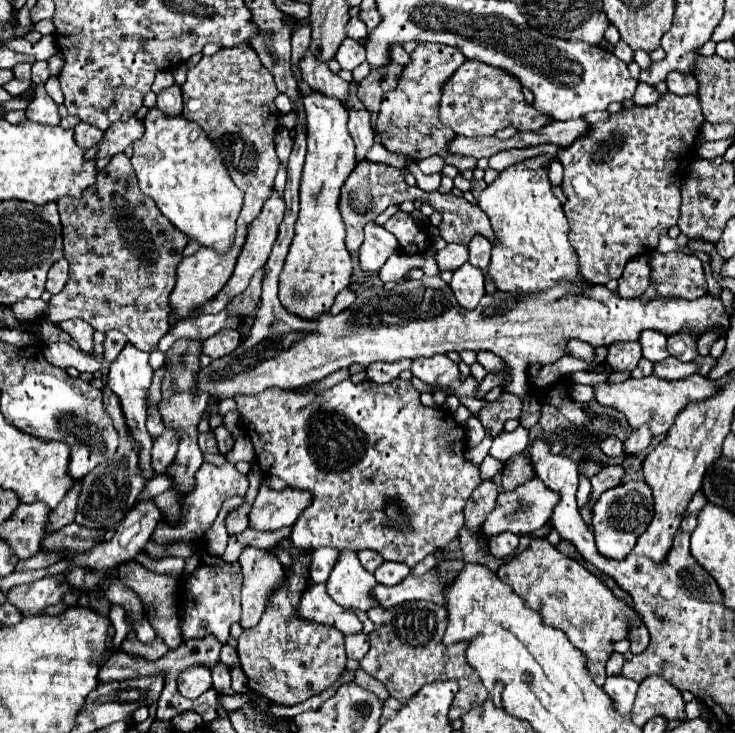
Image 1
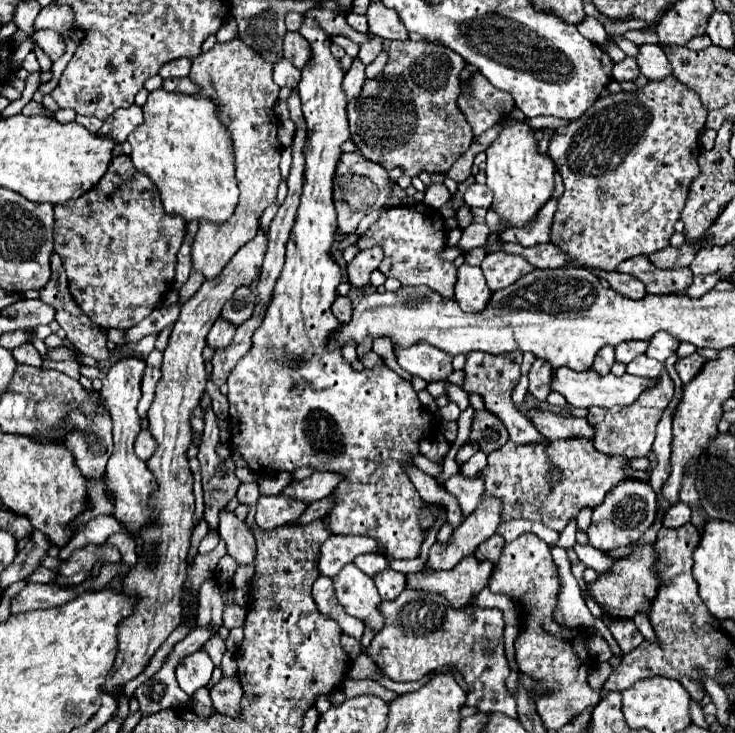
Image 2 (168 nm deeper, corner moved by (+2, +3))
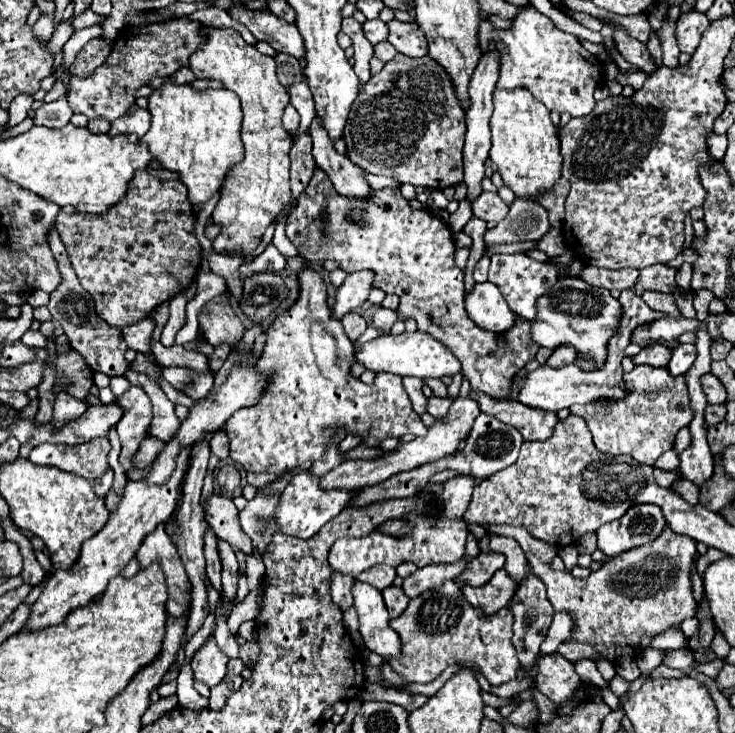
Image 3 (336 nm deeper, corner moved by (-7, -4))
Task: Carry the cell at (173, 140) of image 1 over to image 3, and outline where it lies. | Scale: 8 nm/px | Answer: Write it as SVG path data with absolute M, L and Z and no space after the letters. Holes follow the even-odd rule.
M165 83L149 97L151 129L139 139L149 153L167 171L177 173L187 187L193 207L205 205L215 193L225 187L227 173L245 157L241 141L241 105L239 97L227 89L195 91L189 85Z

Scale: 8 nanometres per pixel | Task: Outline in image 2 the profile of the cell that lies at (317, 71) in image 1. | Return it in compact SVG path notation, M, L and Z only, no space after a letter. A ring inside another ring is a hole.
M286 32L284 36L284 58L296 68L302 68L310 60L310 46L298 32Z

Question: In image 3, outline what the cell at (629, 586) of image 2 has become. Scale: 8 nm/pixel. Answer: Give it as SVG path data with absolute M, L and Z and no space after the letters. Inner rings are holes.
M489 525L487 531L491 535L513 537L517 543L521 543L525 553L529 553L533 573L537 573L537 577L545 583L549 591L547 597L555 611L569 611L573 615L575 633L557 649L557 653L569 657L573 663L585 657L595 659L599 655L613 663L619 661L617 657L635 657L637 651L649 645L653 635L663 633L673 625L681 625L683 619L695 615L697 603L693 603L689 581L693 553L697 553L695 541L673 533L669 527L663 529L657 541L609 559L587 579L577 579L567 571L555 571L551 561L557 555L554 548L558 547L531 537L523 527Z

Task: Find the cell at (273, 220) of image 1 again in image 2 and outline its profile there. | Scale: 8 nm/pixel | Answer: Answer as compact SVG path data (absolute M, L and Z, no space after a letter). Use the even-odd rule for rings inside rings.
M258 232L254 240L238 250L238 254L224 266L220 278L206 280L200 290L184 302L178 322L172 328L168 348L164 350L162 378L156 386L156 398L148 410L150 432L158 442L158 450L148 460L150 472L156 476L158 490L150 500L152 508L158 512L160 522L146 528L142 534L144 542L154 546L156 542L156 560L148 564L146 560L138 560L136 568L124 578L124 592L130 596L138 596L138 606L134 614L120 624L118 634L118 656L108 672L108 678L102 690L110 696L116 696L120 688L144 672L154 652L162 646L162 642L170 636L174 628L182 622L182 600L184 600L184 580L186 580L186 558L190 550L190 536L194 530L194 494L192 494L192 472L188 466L186 450L192 444L192 428L190 414L192 408L200 404L200 398L206 390L206 370L202 350L206 346L206 334L212 324L220 316L222 306L232 298L234 290L240 286L248 286L256 280L264 254L268 248L268 238L264 232Z

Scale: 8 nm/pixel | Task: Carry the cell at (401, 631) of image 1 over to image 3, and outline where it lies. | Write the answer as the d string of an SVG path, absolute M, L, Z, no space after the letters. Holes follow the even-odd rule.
M447 581L445 585L441 585L441 589L433 589L429 593L423 593L423 595L411 599L409 607L397 619L391 621L391 627L401 637L401 657L391 657L391 659L387 659L387 663L391 665L393 671L397 671L409 683L431 683L449 665L455 665L459 661L475 663L493 687L503 685L505 681L517 679L519 661L517 661L517 655L515 655L515 649L511 643L513 613L505 607L493 615L483 615L479 609L473 609L469 605L469 601L465 601L465 597L455 581Z

